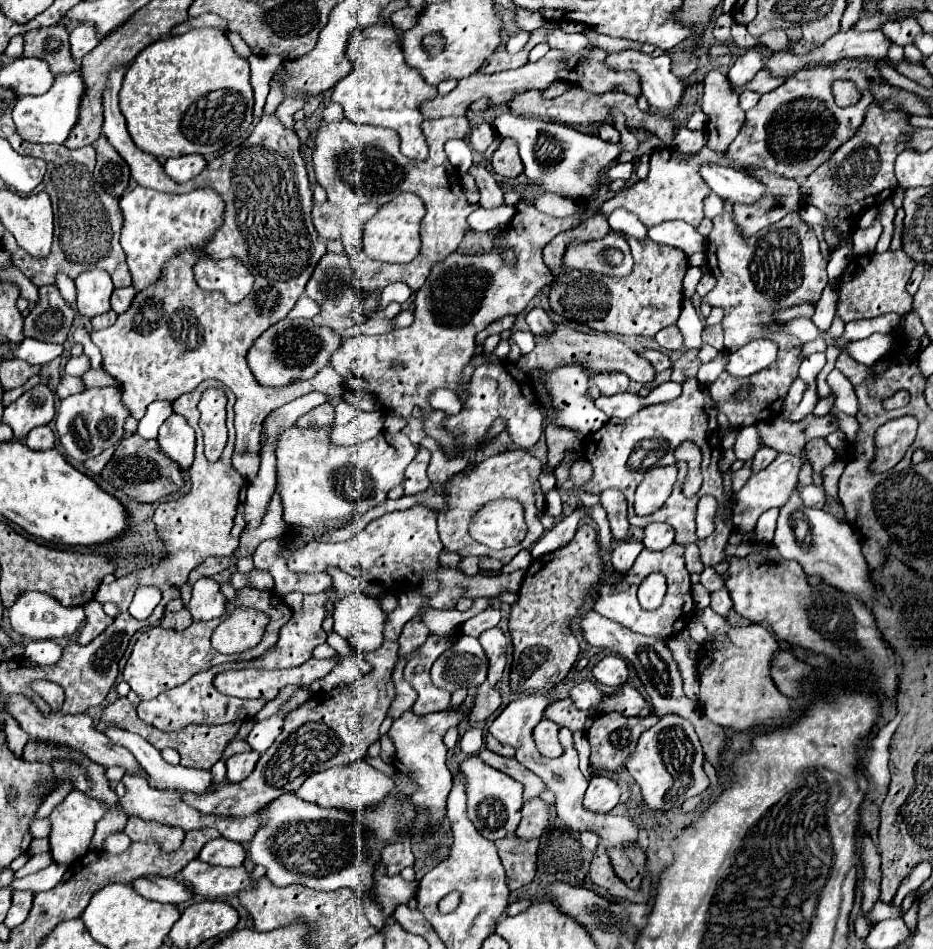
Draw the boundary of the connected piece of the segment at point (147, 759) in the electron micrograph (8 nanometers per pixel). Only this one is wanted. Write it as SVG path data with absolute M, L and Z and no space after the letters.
M108 727L104 735L120 747L126 747L136 759L140 759L140 765L150 775L150 785L158 789L182 789L192 793L204 793L210 791L210 775L202 769L188 769L182 765L168 765L160 751L152 747L146 739L142 739L136 733L130 733L122 727Z

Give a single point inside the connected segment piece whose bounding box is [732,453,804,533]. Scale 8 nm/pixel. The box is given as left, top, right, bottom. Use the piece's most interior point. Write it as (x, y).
(770, 488)

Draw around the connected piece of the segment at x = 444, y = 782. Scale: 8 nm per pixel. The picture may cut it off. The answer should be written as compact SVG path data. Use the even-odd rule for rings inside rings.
M406 711L400 719L396 719L388 731L396 745L396 757L394 765L398 771L404 771L418 783L418 791L412 795L412 803L416 807L424 807L430 811L430 823L436 825L444 817L446 797L452 789L452 773L446 767L446 745L444 745L444 733L450 727L458 727L466 719L466 711L442 711L442 713L430 713L424 717L416 717L412 711Z

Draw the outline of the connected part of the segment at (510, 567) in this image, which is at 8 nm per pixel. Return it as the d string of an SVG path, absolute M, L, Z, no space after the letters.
M528 549L520 551L510 563L503 566L501 574L512 573L516 570L527 570L533 558Z

